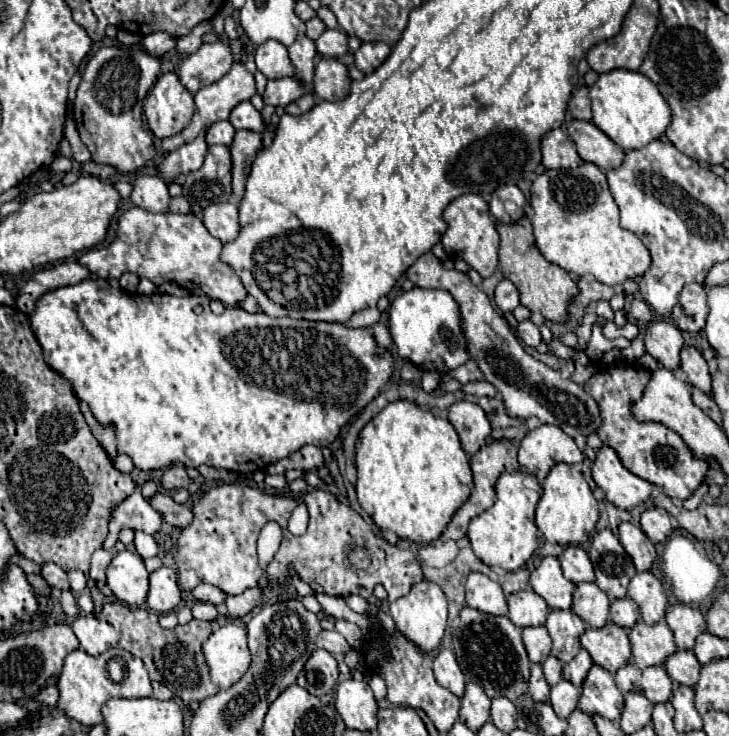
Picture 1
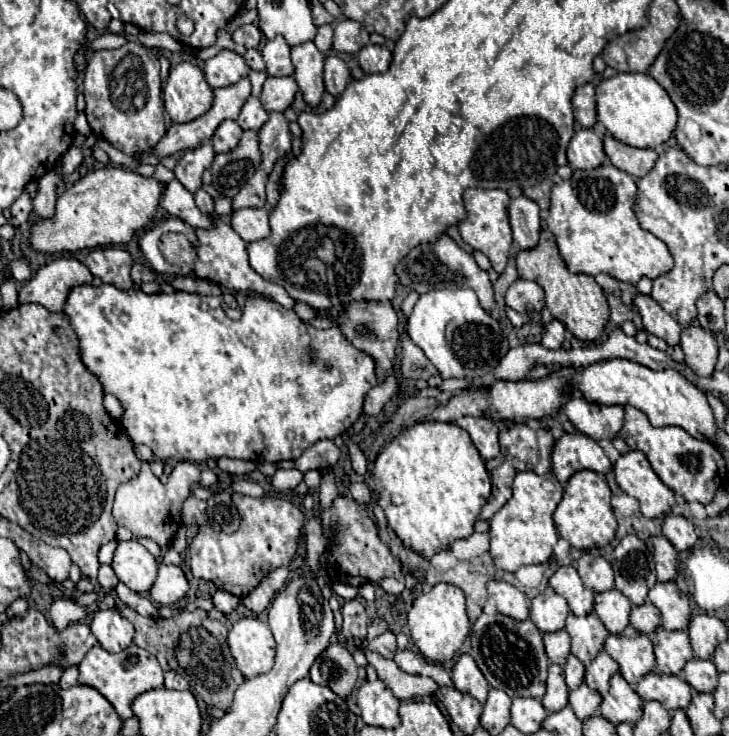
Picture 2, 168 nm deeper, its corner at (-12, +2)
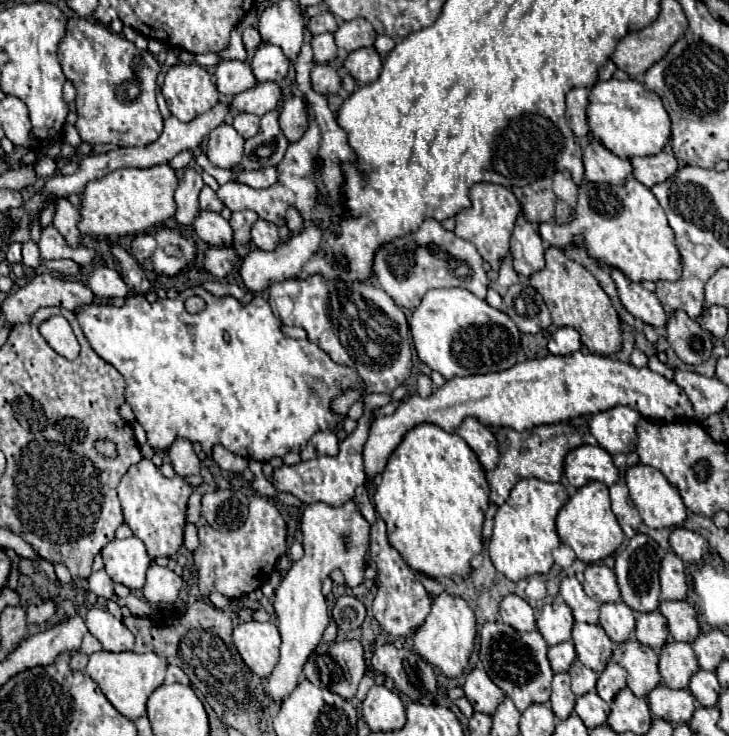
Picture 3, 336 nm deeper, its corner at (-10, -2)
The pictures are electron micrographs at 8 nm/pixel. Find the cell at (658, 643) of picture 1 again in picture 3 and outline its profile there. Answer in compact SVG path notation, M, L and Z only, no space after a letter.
M666 642L660 650L660 676L664 686L682 690L688 688L690 678L698 672L698 660L690 644L686 642Z

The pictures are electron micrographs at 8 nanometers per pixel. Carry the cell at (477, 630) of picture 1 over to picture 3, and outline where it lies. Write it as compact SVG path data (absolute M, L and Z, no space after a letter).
M486 622L480 630L480 660L486 674L508 694L508 698L522 712L526 706L550 700L552 668L546 658L548 644L538 630L518 632L502 622Z

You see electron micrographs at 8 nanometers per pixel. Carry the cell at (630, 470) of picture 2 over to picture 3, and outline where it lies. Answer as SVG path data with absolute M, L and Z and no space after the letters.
M644 464L632 466L626 470L626 484L630 490L630 498L632 498L634 506L638 508L640 518L644 520L646 526L650 526L650 528L678 528L684 524L688 512L682 502L682 496L678 494L676 486L672 486L664 478L664 474L660 470L652 468L652 466L644 466Z

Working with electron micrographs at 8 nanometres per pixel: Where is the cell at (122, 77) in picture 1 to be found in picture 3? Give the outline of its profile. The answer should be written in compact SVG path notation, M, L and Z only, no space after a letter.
M70 18L66 22L66 34L58 46L58 60L62 64L64 76L76 88L76 128L84 142L146 146L160 136L162 116L156 104L156 76L160 72L160 64L148 50L138 50L130 40L126 40L122 34L112 32L108 26L84 18Z

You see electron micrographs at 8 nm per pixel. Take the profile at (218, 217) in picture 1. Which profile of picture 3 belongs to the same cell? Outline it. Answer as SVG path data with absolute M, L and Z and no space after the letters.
M258 220L252 228L252 242L260 248L260 250L274 250L280 244L280 236L278 236L278 228L272 222L266 220Z

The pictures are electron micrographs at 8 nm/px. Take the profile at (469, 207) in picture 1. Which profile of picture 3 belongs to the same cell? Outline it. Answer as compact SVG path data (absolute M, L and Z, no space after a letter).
M492 182L474 184L470 188L470 200L472 200L472 206L466 210L460 210L454 216L456 218L454 232L456 232L456 236L472 242L476 246L476 250L480 252L480 256L490 262L492 270L498 270L500 262L508 254L510 234L514 230L514 222L516 222L518 214L522 212L522 208L518 206L518 200L516 200L512 190L508 190L500 184L492 184Z

